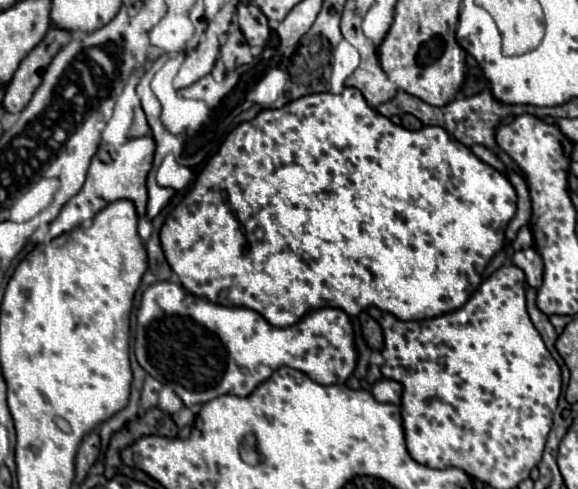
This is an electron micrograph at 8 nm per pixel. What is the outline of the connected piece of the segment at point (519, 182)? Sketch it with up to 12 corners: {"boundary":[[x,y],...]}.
{"boundary":[[510,171],[518,193],[518,211],[506,231],[508,243],[530,221],[530,191],[524,177]]}

